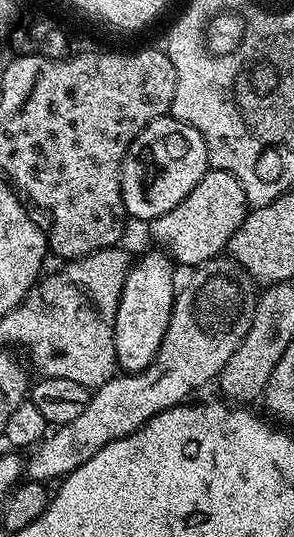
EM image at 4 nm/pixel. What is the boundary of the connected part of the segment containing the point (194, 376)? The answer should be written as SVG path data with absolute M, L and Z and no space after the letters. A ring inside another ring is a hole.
M219 256L209 258L199 266L189 271L190 279L186 287L179 289L174 295L174 307L172 316L168 320L168 332L164 332L164 340L156 352L156 356L145 370L133 372L118 372L113 378L109 378L102 386L97 387L90 395L90 402L68 424L57 427L53 432L47 433L46 437L29 451L24 462L24 474L29 481L50 484L50 481L61 480L71 474L80 464L84 464L100 452L112 440L123 438L139 430L147 420L156 416L162 410L170 406L185 403L186 398L193 390L201 388L205 382L213 383L222 373L224 364L228 364L228 356L240 348L240 340L252 328L252 316L256 316L256 304L260 286L254 281L249 272L239 265L237 259L231 256Z

